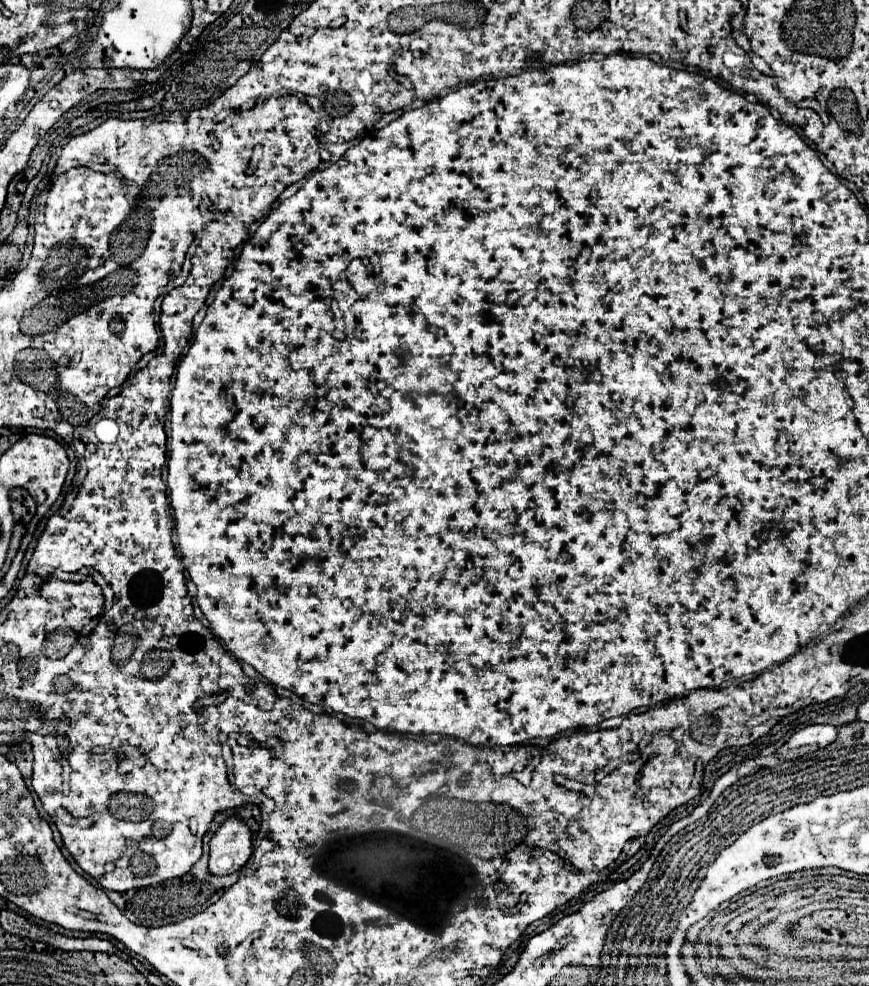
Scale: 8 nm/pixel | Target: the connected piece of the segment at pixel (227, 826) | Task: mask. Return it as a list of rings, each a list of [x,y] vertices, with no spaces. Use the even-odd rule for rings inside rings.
[[[229,816],[209,842],[211,874],[237,872],[253,852],[253,832],[239,816]]]

